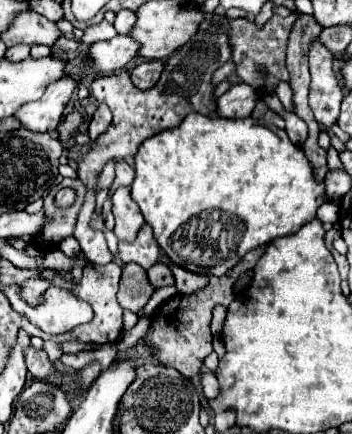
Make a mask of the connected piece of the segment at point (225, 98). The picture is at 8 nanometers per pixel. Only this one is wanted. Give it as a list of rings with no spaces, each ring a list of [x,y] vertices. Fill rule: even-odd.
[[[247,84],[231,86],[223,96],[217,98],[217,114],[221,118],[247,118],[257,102],[257,92]]]

